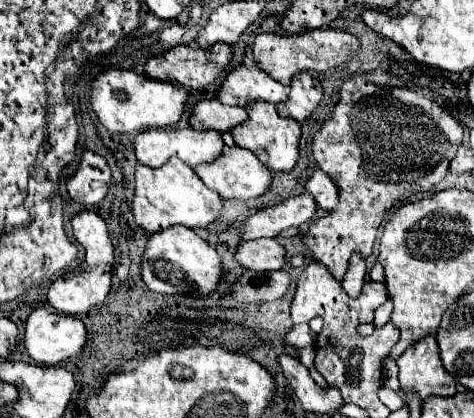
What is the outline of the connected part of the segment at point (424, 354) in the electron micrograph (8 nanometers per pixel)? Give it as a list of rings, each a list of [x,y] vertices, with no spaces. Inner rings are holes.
[[[435,336],[417,340],[397,360],[403,390],[413,390],[421,400],[429,396],[453,396],[457,382],[443,368]]]

